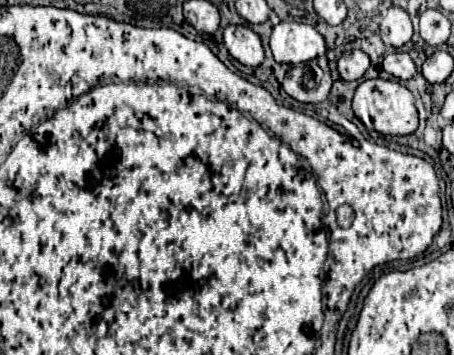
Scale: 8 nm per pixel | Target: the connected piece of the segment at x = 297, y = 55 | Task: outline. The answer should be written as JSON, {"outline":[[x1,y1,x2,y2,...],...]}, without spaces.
{"outline":[[280,21,272,29,270,49,278,63,298,65,324,55,326,43,324,37,312,25]]}

